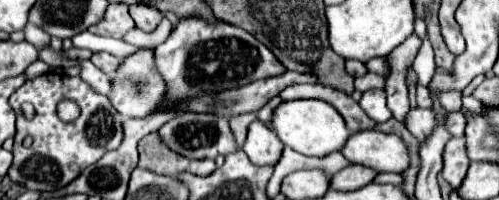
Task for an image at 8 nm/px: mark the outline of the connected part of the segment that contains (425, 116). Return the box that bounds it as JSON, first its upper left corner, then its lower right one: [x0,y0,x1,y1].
[406,109,438,145]

